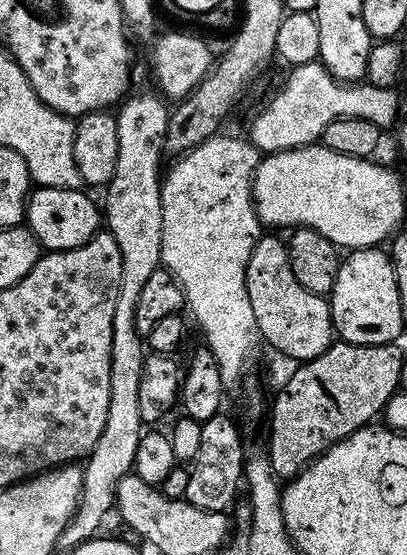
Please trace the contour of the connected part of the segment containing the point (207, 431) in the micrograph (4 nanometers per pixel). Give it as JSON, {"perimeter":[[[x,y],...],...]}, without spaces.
{"perimeter":[[[225,412],[216,413],[201,424],[200,446],[192,460],[190,482],[186,487],[184,499],[191,505],[202,507],[203,510],[225,512],[235,502],[238,483],[244,477],[246,449],[242,447],[242,437],[235,423]]]}

